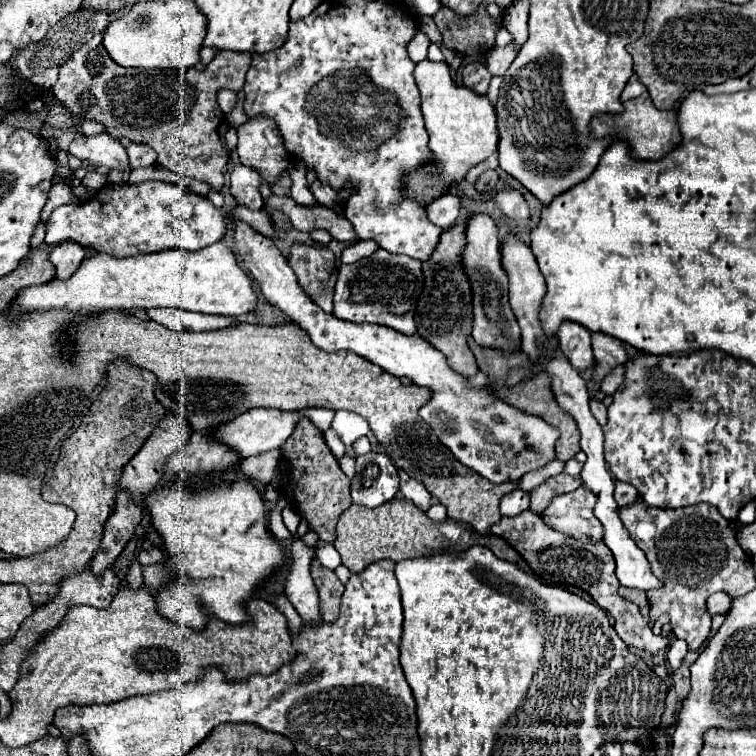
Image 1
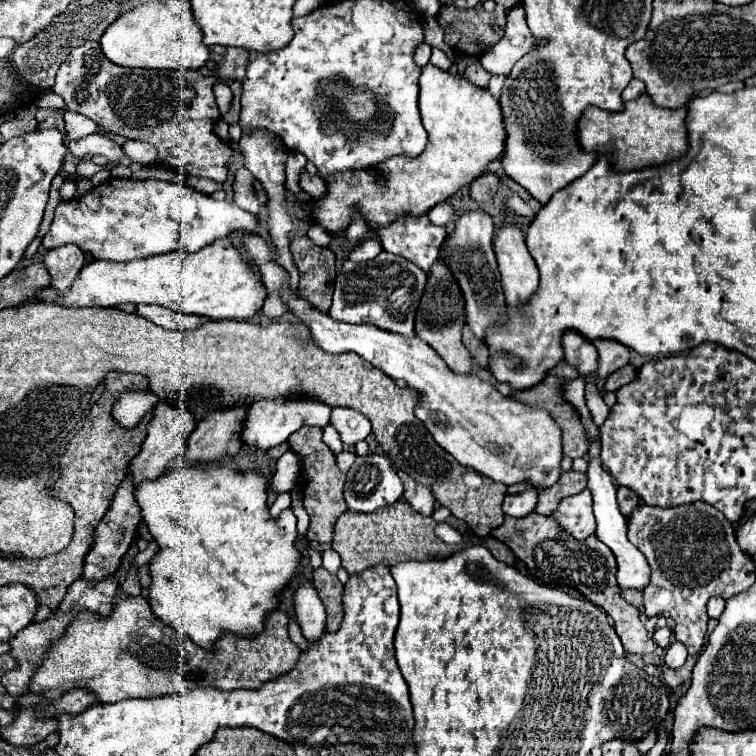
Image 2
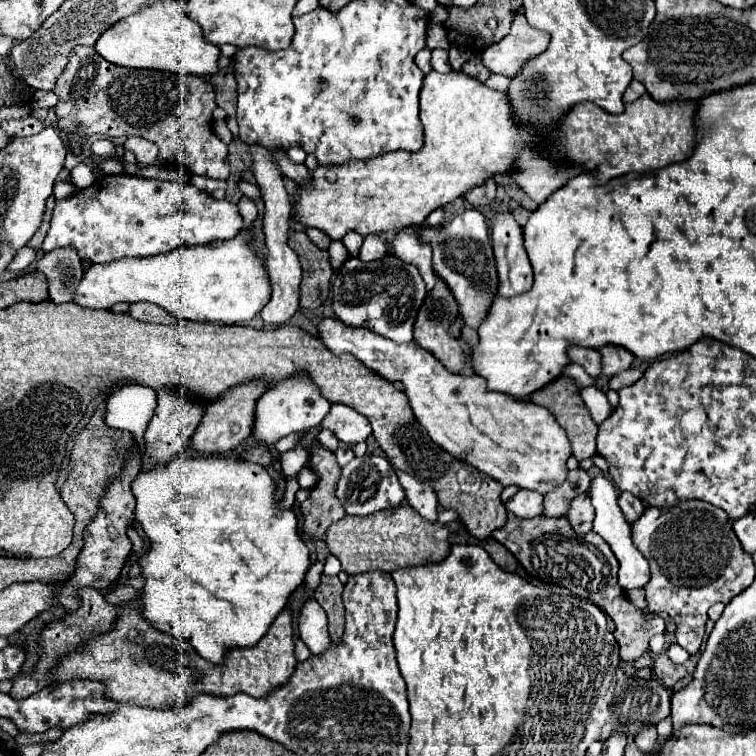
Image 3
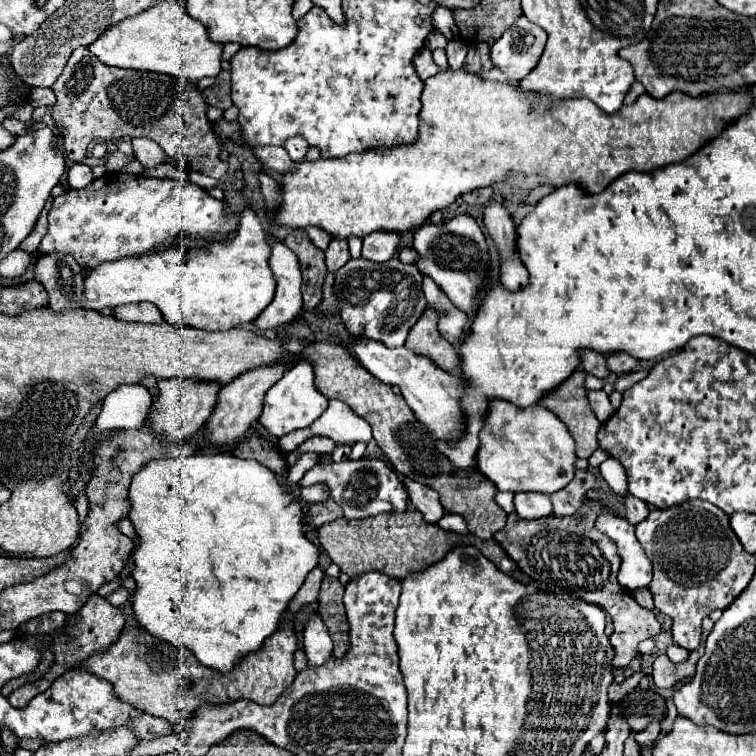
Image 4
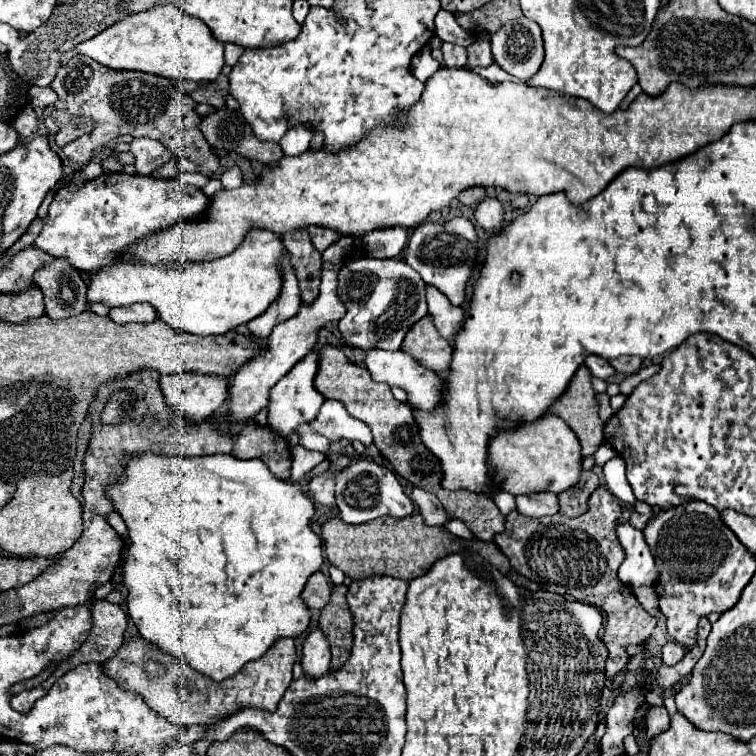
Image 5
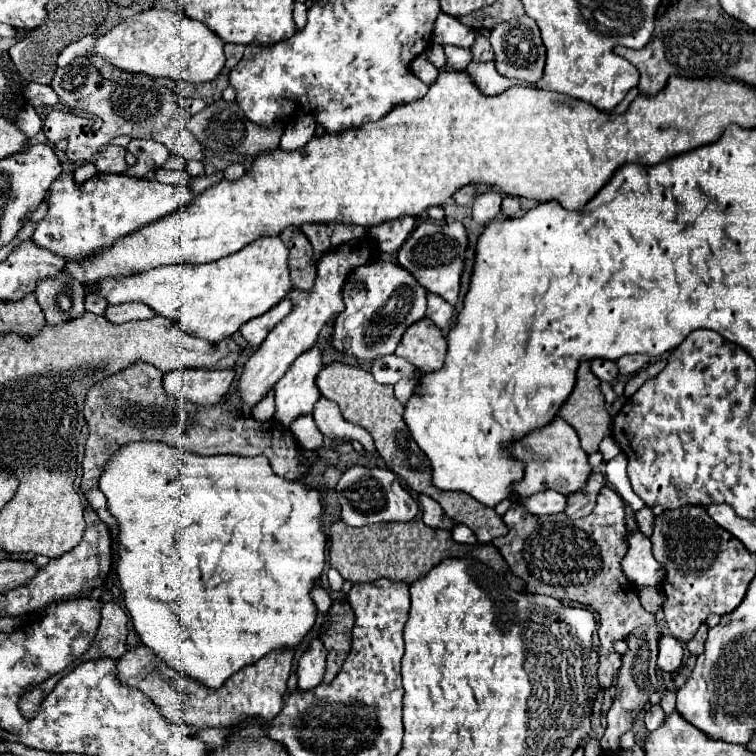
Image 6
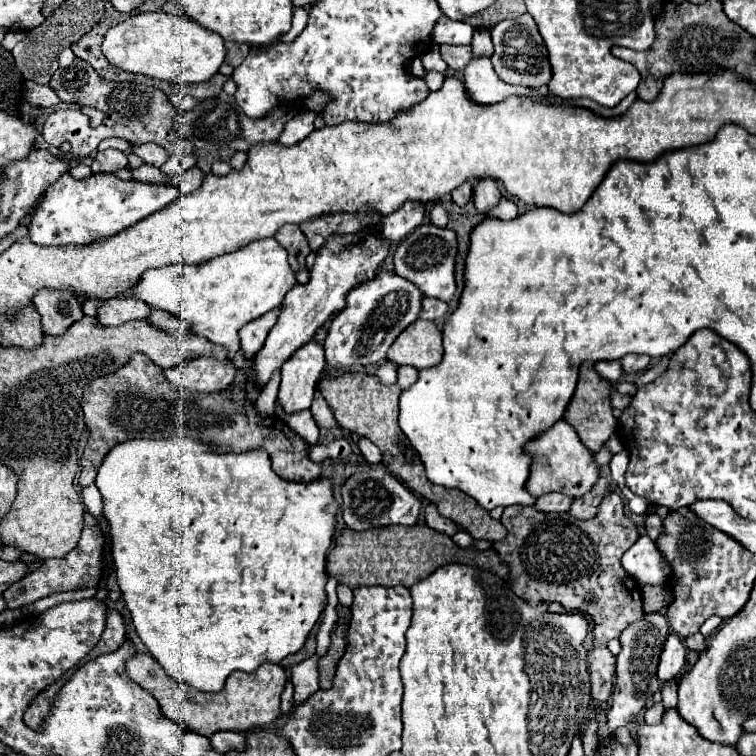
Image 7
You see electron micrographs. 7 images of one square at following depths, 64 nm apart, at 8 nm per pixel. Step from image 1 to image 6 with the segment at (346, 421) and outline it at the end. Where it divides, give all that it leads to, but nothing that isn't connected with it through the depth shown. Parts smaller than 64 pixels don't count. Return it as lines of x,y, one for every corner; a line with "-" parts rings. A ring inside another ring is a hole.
321,397
318,400
318,404
314,406
314,414
312,414
312,416
314,416
314,422
316,422
318,430
320,430
324,436
358,440
366,452
376,454
376,446
374,446
374,442
372,442
372,436
370,436
364,428
346,422
346,420
342,418
340,409
335,402

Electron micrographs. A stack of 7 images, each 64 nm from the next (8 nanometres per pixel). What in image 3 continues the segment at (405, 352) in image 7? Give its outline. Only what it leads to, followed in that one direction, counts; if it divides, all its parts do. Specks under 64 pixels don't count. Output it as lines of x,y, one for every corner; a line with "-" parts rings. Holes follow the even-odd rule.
438,278
434,290
426,296
426,300
424,300
424,304
422,304
420,312
418,312
418,318
416,318
416,324
414,324
414,342
422,350
432,352
434,358
438,358
444,364
444,368
454,372
454,374
458,374
466,364
466,354
464,354
464,350
460,346
460,340
452,338
448,334
448,330
446,330
446,326
450,326
450,322
456,316
458,316
458,304
456,304
454,296
450,294
448,286

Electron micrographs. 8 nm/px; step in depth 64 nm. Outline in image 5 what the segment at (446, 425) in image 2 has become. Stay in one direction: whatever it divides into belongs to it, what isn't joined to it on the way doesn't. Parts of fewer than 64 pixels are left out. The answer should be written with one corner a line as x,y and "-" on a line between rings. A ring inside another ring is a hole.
368,350
366,352
366,368
370,370
372,378
376,382
384,382
388,386
400,386
408,392
410,396
410,406
414,406
416,410
422,412
432,412
436,402
438,402
438,394
440,394
440,376
434,374
432,370
420,366
410,354
396,350
396,352
386,352
386,350
-
546,414
536,422
504,430
496,438
492,438
490,468
500,480
504,480
500,482
502,490
514,496
534,494
534,492
560,494
566,492
570,486
578,484
582,472
580,442
562,418
554,414

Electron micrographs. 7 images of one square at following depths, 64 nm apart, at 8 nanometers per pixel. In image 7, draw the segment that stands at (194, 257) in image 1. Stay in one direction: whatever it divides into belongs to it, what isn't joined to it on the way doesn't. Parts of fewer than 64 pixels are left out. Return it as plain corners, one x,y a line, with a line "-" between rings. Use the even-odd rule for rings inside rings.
260,238
200,266
170,264
166,268
148,270
126,296
140,298
148,306
184,318
192,324
196,336
224,346
228,350
228,360
232,360
240,348
238,330
272,308
278,308
294,284
296,276
288,264
286,248
280,246
276,238

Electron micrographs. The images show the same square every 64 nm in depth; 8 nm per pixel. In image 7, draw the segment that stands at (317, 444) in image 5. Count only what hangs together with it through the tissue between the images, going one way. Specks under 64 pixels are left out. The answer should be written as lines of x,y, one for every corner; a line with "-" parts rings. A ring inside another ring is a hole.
276,400
276,410
274,410
296,434
300,434
310,446
318,444
318,426
314,422
314,416
308,412
308,410
300,410
298,414
282,414
282,406
278,406
278,400

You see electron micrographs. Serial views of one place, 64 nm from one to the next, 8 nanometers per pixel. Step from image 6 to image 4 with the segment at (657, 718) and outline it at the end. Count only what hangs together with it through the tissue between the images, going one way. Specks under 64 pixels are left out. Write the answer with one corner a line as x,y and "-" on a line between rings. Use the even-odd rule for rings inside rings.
652,722
652,724
648,724
648,728
646,730
642,730
642,732
636,732
634,734
634,738
636,738
636,742
640,744
640,746
652,746
654,744
654,740
658,738
658,734
660,734
660,722

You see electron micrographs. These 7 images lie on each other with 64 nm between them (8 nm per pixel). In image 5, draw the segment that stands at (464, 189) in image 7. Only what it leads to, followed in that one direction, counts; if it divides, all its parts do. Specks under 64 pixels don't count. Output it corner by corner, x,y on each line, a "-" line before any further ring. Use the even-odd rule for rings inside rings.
468,188
468,190
464,190
462,194
458,194
458,200
462,202
462,204
466,204
466,206
476,206
480,200
484,200
486,198
486,192
484,192
484,188

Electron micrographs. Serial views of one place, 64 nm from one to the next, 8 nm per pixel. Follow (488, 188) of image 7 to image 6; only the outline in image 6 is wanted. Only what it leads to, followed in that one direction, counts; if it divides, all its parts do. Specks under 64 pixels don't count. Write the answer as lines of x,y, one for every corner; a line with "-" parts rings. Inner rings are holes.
486,190
484,194
478,194
472,206
472,218
482,226
484,224
487,226
490,220
494,223
496,214
500,213
500,202
502,202
502,196
496,190

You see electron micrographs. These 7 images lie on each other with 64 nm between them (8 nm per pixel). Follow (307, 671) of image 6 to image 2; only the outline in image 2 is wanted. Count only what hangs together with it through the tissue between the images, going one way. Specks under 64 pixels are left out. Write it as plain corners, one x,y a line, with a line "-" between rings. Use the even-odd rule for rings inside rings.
304,582
294,594
296,606
296,622
304,634
304,638
314,644
326,632
326,610
314,590
312,584

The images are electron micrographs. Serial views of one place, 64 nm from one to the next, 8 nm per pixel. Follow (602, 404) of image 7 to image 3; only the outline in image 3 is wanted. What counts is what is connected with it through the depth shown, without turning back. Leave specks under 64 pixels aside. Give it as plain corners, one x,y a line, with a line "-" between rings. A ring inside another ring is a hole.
562,376
558,380
550,382
548,386
544,386
542,390
538,390
536,394
532,394
532,402
538,404
538,406
548,408
556,416
558,424
566,430
566,434
568,434
568,438
572,442
574,456
578,460
586,460
586,458
592,458
596,454
596,432
598,432
598,426
590,418
590,412
588,412
586,404
580,398
580,386
572,378

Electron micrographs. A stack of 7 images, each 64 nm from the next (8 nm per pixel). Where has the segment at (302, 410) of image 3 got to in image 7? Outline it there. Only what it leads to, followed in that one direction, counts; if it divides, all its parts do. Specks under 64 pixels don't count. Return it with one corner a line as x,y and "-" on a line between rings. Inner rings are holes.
316,340
302,346
282,366
282,382
278,400
282,408
292,414
310,408
316,382
324,368
324,348

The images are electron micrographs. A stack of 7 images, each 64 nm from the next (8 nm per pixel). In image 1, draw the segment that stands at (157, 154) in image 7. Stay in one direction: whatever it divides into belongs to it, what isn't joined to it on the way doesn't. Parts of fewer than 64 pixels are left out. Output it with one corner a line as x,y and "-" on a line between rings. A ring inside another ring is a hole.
130,144
126,152
128,152
132,168
144,168
144,166
156,164
156,152
146,144

